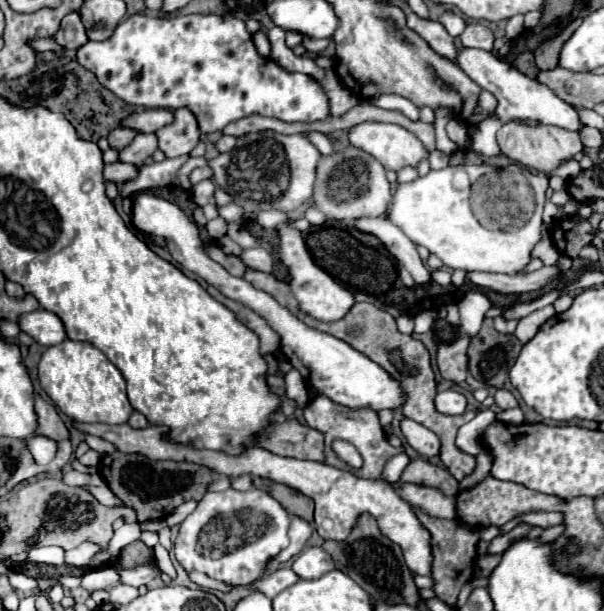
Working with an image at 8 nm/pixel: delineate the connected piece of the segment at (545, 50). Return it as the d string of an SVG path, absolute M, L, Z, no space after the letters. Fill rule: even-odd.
M579 19L573 21L573 23L571 23L563 33L559 33L555 39L545 41L545 43L535 51L535 61L537 61L537 67L539 67L541 71L555 69L555 67L559 65L559 53L561 53L565 41L567 41L567 39L573 35L573 31L577 29L577 23L579 23Z

